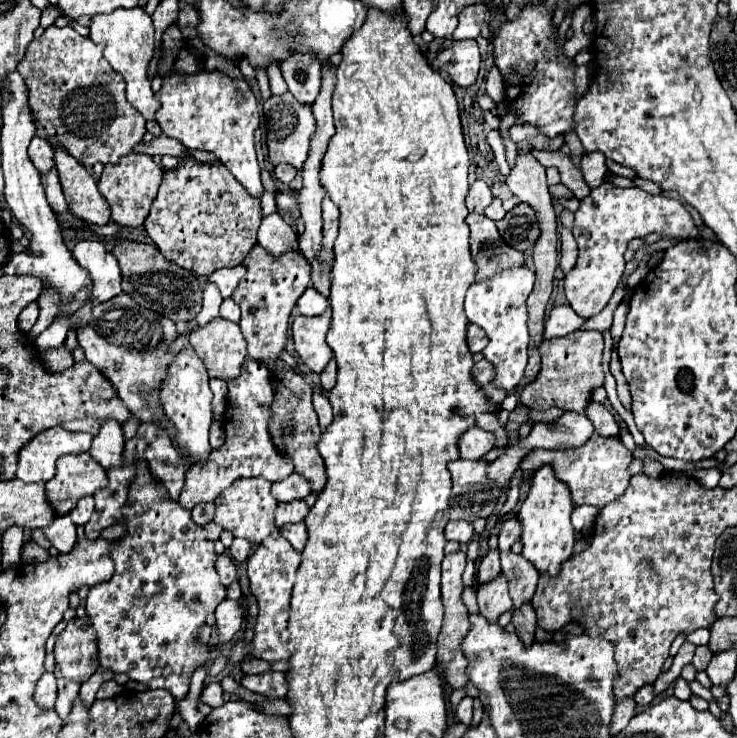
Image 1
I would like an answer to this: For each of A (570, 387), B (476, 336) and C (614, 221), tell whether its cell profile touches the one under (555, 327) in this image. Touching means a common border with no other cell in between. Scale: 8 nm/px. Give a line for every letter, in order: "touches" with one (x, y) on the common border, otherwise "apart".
A: touches (562, 336)
B: apart
C: touches (575, 310)

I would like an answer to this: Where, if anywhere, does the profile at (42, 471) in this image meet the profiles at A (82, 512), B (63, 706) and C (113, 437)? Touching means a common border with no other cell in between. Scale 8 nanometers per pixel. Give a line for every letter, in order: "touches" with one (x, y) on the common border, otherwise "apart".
A: apart
B: apart
C: touches (90, 443)

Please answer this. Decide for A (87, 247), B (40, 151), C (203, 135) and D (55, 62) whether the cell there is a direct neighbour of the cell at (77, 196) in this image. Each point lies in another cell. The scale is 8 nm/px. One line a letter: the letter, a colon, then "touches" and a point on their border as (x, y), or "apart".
A: apart
B: touches (53, 157)
C: apart
D: touches (74, 158)

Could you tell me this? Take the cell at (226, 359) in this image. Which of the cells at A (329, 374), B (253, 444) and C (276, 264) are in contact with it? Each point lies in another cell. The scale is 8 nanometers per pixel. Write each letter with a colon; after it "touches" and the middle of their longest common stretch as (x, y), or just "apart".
A: apart
B: touches (239, 373)
C: touches (243, 338)

